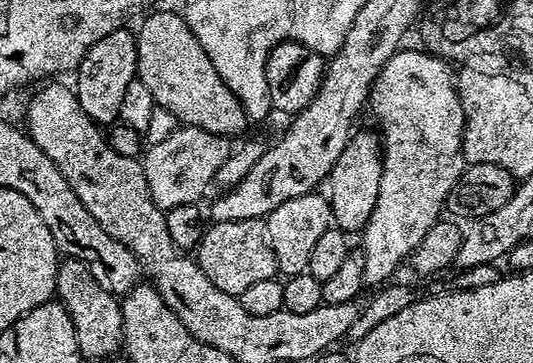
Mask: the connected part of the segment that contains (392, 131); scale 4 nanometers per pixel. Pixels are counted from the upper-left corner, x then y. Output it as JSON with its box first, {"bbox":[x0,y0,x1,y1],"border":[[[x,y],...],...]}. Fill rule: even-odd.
{"bbox":[359,49,467,288],"border":[[[398,49],[394,51],[392,57],[381,66],[381,72],[377,74],[377,79],[373,83],[373,90],[370,91],[367,100],[367,111],[377,118],[377,123],[381,126],[379,130],[379,138],[383,148],[383,158],[381,160],[381,184],[379,185],[379,201],[375,205],[375,209],[371,213],[371,217],[367,221],[364,231],[360,232],[359,250],[363,253],[365,258],[365,282],[371,288],[380,288],[382,285],[388,284],[394,278],[393,275],[397,271],[397,266],[401,262],[408,260],[412,256],[414,249],[423,241],[423,237],[427,237],[427,229],[431,229],[431,225],[435,225],[445,211],[445,198],[447,193],[451,193],[451,185],[455,185],[455,181],[460,177],[462,171],[465,170],[467,164],[465,162],[465,155],[461,151],[461,138],[465,132],[465,114],[463,107],[457,96],[457,85],[455,82],[455,75],[451,69],[450,64],[443,59],[439,59],[425,51],[405,51],[406,49]]]}

